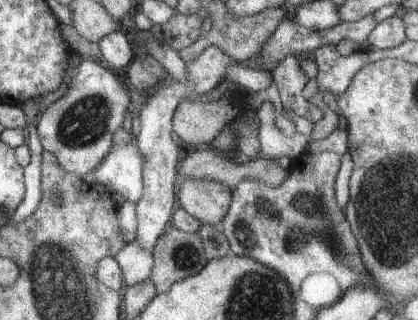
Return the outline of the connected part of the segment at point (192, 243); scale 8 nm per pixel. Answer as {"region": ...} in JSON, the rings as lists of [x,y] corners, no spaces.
{"region":[[[174,227],[167,228],[167,232],[159,237],[152,252],[155,264],[149,279],[156,284],[158,293],[167,292],[178,280],[196,275],[205,268],[209,260],[197,233],[186,233]]]}

